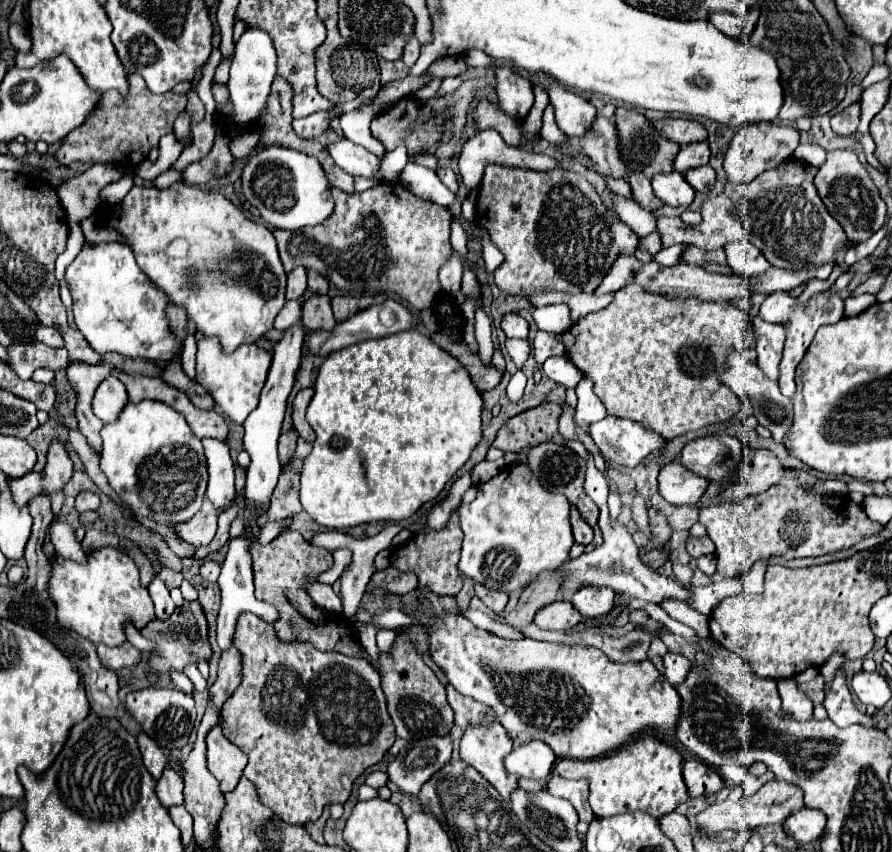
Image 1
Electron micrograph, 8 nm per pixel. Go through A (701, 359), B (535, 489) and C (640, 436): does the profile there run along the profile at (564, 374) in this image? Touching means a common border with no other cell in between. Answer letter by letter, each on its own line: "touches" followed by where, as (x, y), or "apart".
A: touches (573, 364)
B: apart
C: apart

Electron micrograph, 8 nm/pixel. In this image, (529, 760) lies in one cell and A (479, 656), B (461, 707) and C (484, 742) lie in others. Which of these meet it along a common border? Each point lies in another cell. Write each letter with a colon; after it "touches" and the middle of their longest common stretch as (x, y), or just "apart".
A: touches (540, 741)
B: apart
C: touches (506, 768)

